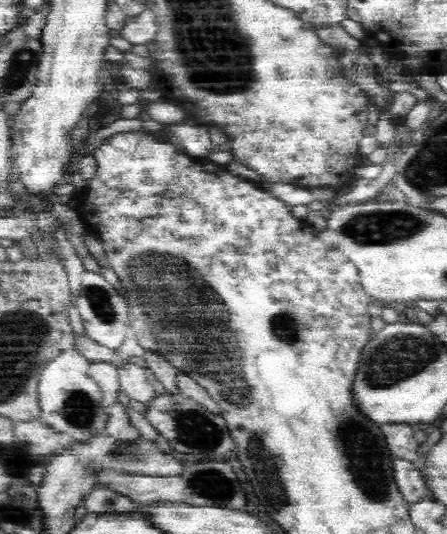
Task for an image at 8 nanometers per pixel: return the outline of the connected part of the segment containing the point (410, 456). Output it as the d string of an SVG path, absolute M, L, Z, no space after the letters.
M384 424L380 431L386 439L387 450L394 458L415 464L420 461L419 444L414 442L414 430L410 424Z

